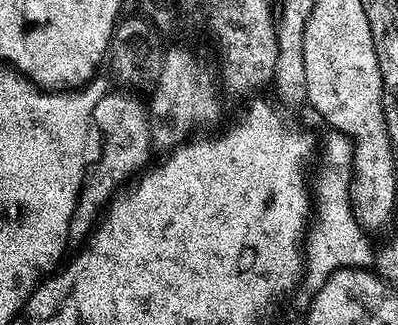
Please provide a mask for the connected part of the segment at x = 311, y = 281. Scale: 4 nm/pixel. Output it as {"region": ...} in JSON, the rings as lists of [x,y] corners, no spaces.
{"region":[[[348,189],[325,190],[315,198],[315,217],[307,230],[307,241],[303,246],[303,290],[312,296],[320,292],[323,284],[340,270],[369,268],[375,262],[375,248],[369,243],[366,231],[355,220],[349,203]]]}

